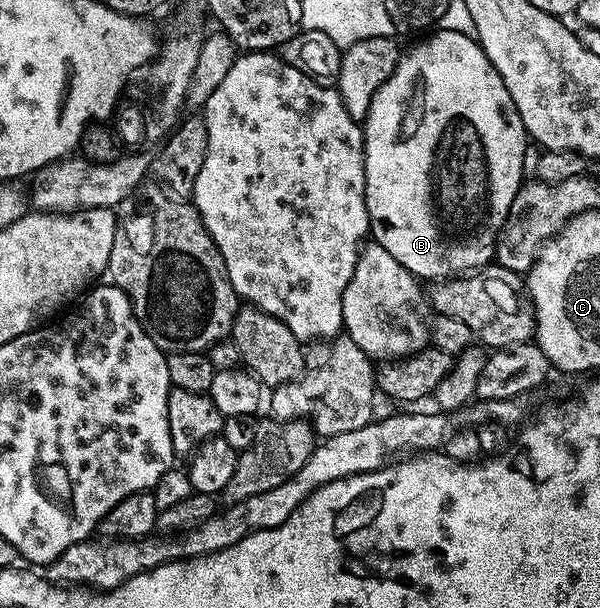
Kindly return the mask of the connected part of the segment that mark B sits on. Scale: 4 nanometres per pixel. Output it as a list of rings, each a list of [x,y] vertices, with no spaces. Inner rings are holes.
[[[439,29],[437,32],[431,33],[427,42],[418,42],[410,51],[403,53],[399,57],[396,68],[392,72],[392,76],[388,76],[386,83],[376,92],[376,96],[372,96],[372,104],[366,113],[364,123],[364,137],[362,139],[362,150],[366,153],[366,207],[368,208],[368,220],[370,221],[369,237],[373,241],[379,242],[390,255],[400,264],[404,264],[404,268],[408,268],[408,272],[413,274],[419,280],[445,280],[447,278],[457,278],[461,275],[480,270],[484,266],[491,265],[494,258],[494,246],[498,242],[498,233],[502,231],[502,225],[506,222],[506,217],[510,215],[512,208],[512,200],[516,200],[516,192],[522,187],[524,175],[522,169],[526,166],[526,142],[528,143],[528,135],[524,124],[520,120],[520,112],[516,112],[516,104],[512,104],[512,96],[508,96],[508,88],[504,88],[504,80],[500,76],[500,72],[496,72],[496,68],[492,68],[492,60],[488,60],[488,56],[482,50],[477,38],[469,34],[461,34],[460,32],[452,32],[451,30]]]

